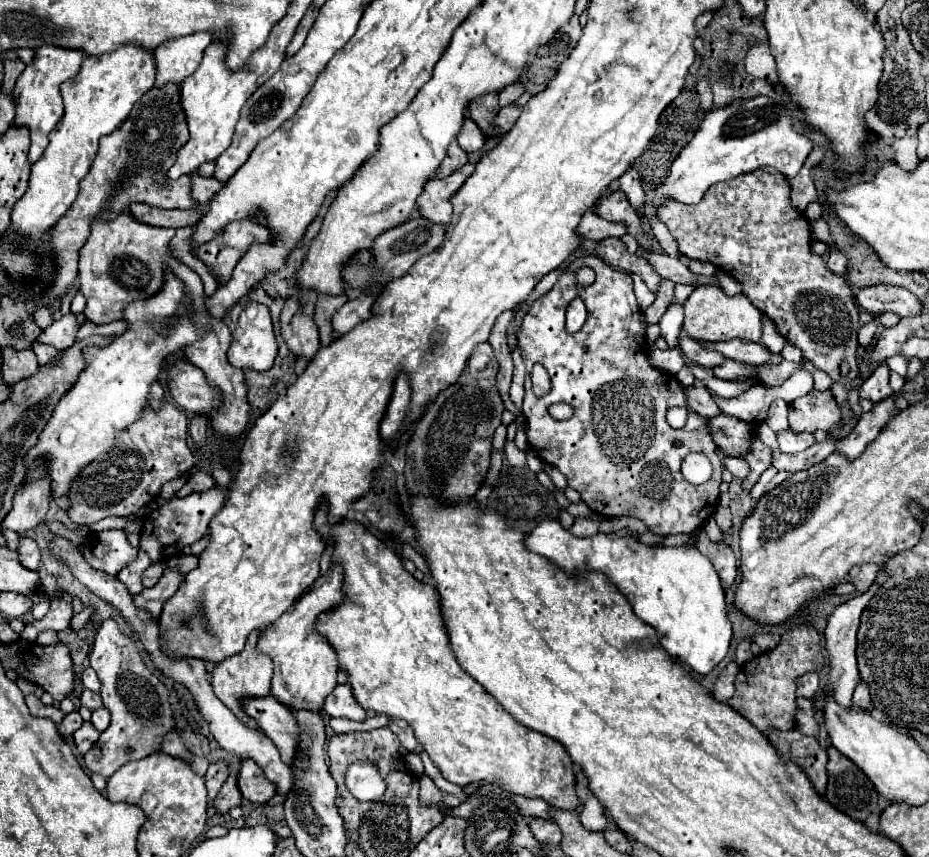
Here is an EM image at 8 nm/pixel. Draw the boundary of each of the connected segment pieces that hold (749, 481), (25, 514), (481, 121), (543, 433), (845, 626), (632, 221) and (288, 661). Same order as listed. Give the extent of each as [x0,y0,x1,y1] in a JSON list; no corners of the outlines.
[[741,426,771,492],[1,476,51,534],[469,92,499,134],[517,256,723,536],[825,570,889,708],[593,190,653,252],[257,564,367,720]]

